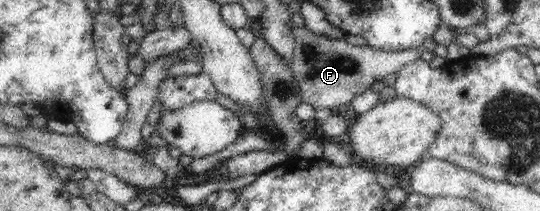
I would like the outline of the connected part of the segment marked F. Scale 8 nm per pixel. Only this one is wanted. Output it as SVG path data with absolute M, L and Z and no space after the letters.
M290 20L290 28L295 33L295 52L292 54L290 69L295 78L301 102L311 104L314 110L332 110L337 112L341 106L349 104L357 94L372 90L373 82L384 80L395 74L401 66L407 66L421 58L422 47L407 50L384 51L367 46L352 46L343 39L331 39L315 34L305 27L295 26Z

